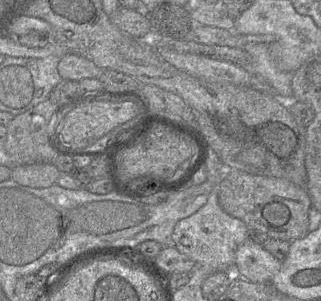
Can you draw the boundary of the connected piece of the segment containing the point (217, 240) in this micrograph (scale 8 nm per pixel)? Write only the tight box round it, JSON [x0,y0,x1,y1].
[172,183,250,274]

